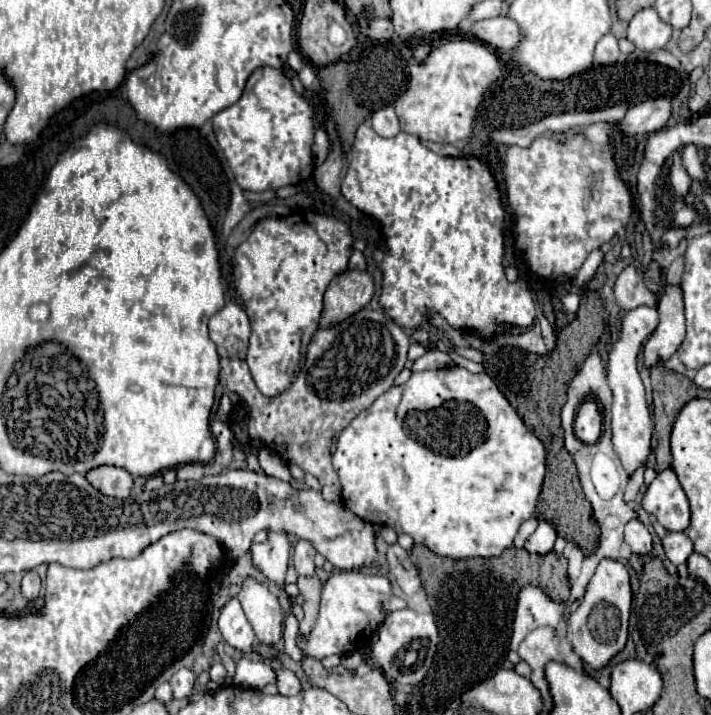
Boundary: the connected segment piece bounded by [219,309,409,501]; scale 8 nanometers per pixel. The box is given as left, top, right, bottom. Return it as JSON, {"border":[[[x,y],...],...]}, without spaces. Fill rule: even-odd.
{"border":[[[361,309],[337,325],[315,331],[305,365],[295,383],[279,397],[263,397],[259,393],[243,359],[221,358],[219,378],[227,378],[226,390],[239,393],[247,403],[249,436],[277,449],[283,461],[289,459],[287,463],[297,463],[303,471],[313,473],[323,485],[323,497],[339,501],[341,485],[331,467],[331,443],[359,411],[365,411],[393,385],[393,379],[405,367],[407,349],[409,337],[381,309]],[[319,383],[327,387],[323,395],[319,393]]]}

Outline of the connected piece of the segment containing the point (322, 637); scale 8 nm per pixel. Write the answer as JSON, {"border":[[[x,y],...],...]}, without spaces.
{"border":[[[339,571],[323,585],[321,609],[315,627],[309,635],[297,637],[297,647],[311,659],[325,659],[329,655],[345,655],[363,647],[377,625],[385,619],[381,603],[391,597],[391,581],[383,575],[367,575],[363,571]]]}

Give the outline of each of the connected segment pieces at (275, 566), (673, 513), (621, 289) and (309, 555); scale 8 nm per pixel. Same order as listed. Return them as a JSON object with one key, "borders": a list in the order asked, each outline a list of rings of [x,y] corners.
{"borders":[[[[269,531],[265,543],[251,545],[253,563],[265,573],[267,579],[281,583],[285,581],[289,561],[289,539],[285,531]]],[[[673,469],[657,473],[643,497],[643,509],[667,529],[685,531],[689,527],[689,501]]],[[[625,267],[623,273],[617,277],[615,297],[621,309],[631,311],[639,305],[655,307],[657,297],[651,291],[647,291],[647,285],[643,285],[641,281],[643,281],[643,275],[637,273],[633,267]]],[[[299,539],[293,551],[293,565],[297,569],[299,575],[313,575],[315,573],[315,565],[313,565],[313,557],[315,557],[315,547],[311,547],[311,543],[307,543],[305,539]]]]}

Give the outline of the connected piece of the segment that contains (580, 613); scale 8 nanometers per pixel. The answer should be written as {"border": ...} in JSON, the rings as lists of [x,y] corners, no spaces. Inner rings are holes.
{"border":[[[603,559],[587,587],[581,605],[567,619],[567,639],[573,645],[581,661],[591,669],[601,669],[617,655],[627,641],[627,623],[631,609],[631,585],[629,571],[623,563],[613,559]]]}

